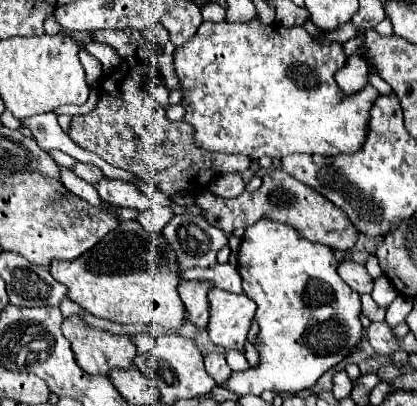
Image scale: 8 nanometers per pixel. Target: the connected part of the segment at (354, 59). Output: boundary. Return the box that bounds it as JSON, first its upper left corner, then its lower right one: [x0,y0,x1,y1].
[335,56,367,94]

